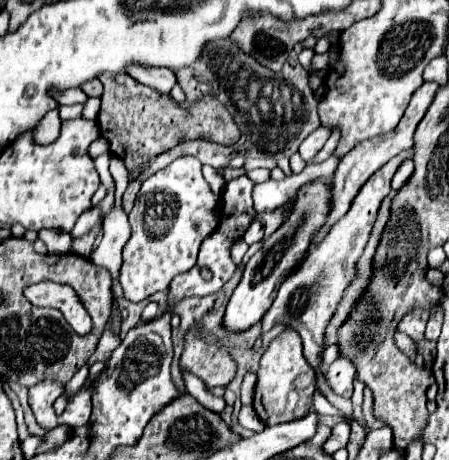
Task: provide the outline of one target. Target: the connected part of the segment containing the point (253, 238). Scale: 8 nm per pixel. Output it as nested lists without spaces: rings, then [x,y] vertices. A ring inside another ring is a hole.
[[[251,222],[251,226],[247,228],[243,240],[245,240],[249,246],[255,244],[255,242],[261,242],[261,240],[263,240],[263,226],[261,226],[259,222]]]

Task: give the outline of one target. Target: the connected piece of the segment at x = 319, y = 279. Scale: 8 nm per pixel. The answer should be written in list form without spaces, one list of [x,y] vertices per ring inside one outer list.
[[[413,150],[401,152],[399,156],[391,158],[379,172],[375,172],[371,176],[371,180],[367,180],[367,184],[363,184],[363,188],[353,198],[351,208],[343,216],[343,220],[335,222],[329,228],[329,232],[325,234],[325,238],[317,244],[317,248],[313,248],[305,256],[305,260],[285,278],[285,282],[281,284],[281,288],[277,292],[273,306],[263,316],[263,328],[267,328],[267,330],[273,328],[275,324],[289,322],[291,328],[295,328],[299,334],[305,336],[305,348],[307,348],[307,352],[311,352],[311,354],[305,354],[305,360],[315,370],[317,380],[319,380],[319,376],[323,376],[321,358],[323,358],[323,350],[325,350],[325,328],[327,328],[329,320],[333,318],[333,314],[345,294],[345,288],[353,282],[353,278],[357,274],[357,260],[361,258],[361,254],[367,246],[369,234],[377,220],[377,210],[379,210],[381,202],[385,200],[385,196],[389,196],[389,192],[391,192],[391,178],[397,172],[397,168],[401,166],[401,162],[405,162],[411,156],[413,156]]]

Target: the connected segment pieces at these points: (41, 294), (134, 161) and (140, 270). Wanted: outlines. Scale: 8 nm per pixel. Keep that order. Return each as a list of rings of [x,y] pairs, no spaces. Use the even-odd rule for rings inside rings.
[[[39,282],[23,288],[23,296],[33,306],[47,306],[61,310],[65,320],[79,336],[87,336],[93,330],[91,316],[87,314],[85,306],[81,304],[77,292],[71,286],[57,282]]]
[[[103,72],[97,78],[103,82],[101,110],[97,116],[99,130],[109,142],[109,152],[121,158],[127,170],[133,170],[187,140],[203,138],[223,146],[231,146],[239,140],[239,128],[235,120],[213,96],[203,96],[189,106],[177,104],[169,94],[161,94],[149,86],[143,86],[125,74]]]
[[[181,156],[149,176],[129,212],[131,238],[123,248],[123,264],[119,270],[123,296],[129,302],[141,302],[155,292],[167,290],[177,274],[195,266],[199,246],[217,228],[219,216],[221,198],[209,190],[197,158]]]

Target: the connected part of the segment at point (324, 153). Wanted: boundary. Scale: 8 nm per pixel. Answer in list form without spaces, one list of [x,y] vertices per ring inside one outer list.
[[[331,132],[331,138],[327,140],[327,144],[323,146],[323,150],[321,150],[311,162],[323,162],[323,160],[327,160],[327,158],[331,156],[331,152],[335,152],[335,144],[337,144],[337,140],[339,140],[339,132]]]

